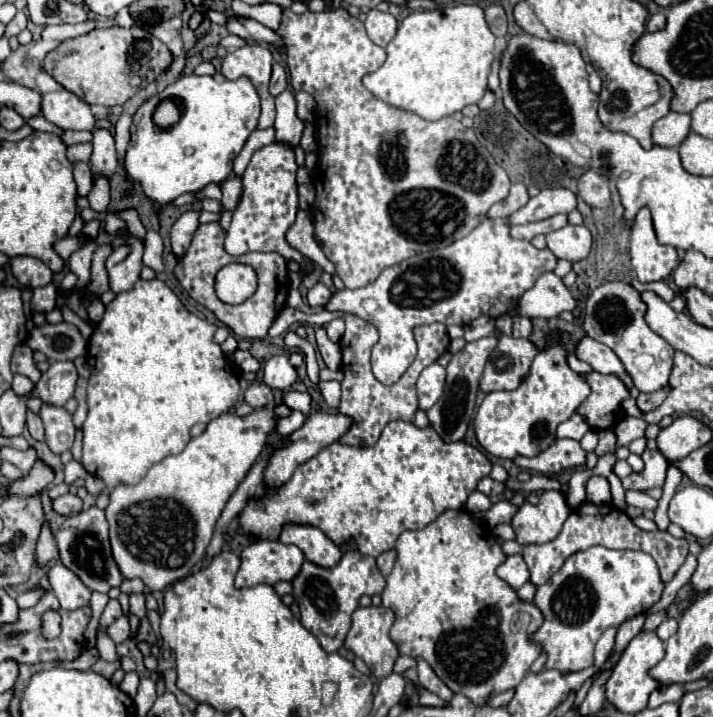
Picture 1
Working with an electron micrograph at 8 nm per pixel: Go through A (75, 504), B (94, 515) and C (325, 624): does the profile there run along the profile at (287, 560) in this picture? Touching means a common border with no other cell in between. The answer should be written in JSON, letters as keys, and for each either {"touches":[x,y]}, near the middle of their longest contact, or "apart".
{"A":"apart","B":"apart","C":{"touches":[298,571]}}

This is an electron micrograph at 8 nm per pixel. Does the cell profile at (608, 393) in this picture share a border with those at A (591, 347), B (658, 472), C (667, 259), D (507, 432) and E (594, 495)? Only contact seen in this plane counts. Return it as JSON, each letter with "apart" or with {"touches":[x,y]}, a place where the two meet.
{"A":{"touches":[614,376]},"B":"apart","C":"apart","D":{"touches":[590,391]},"E":"apart"}

